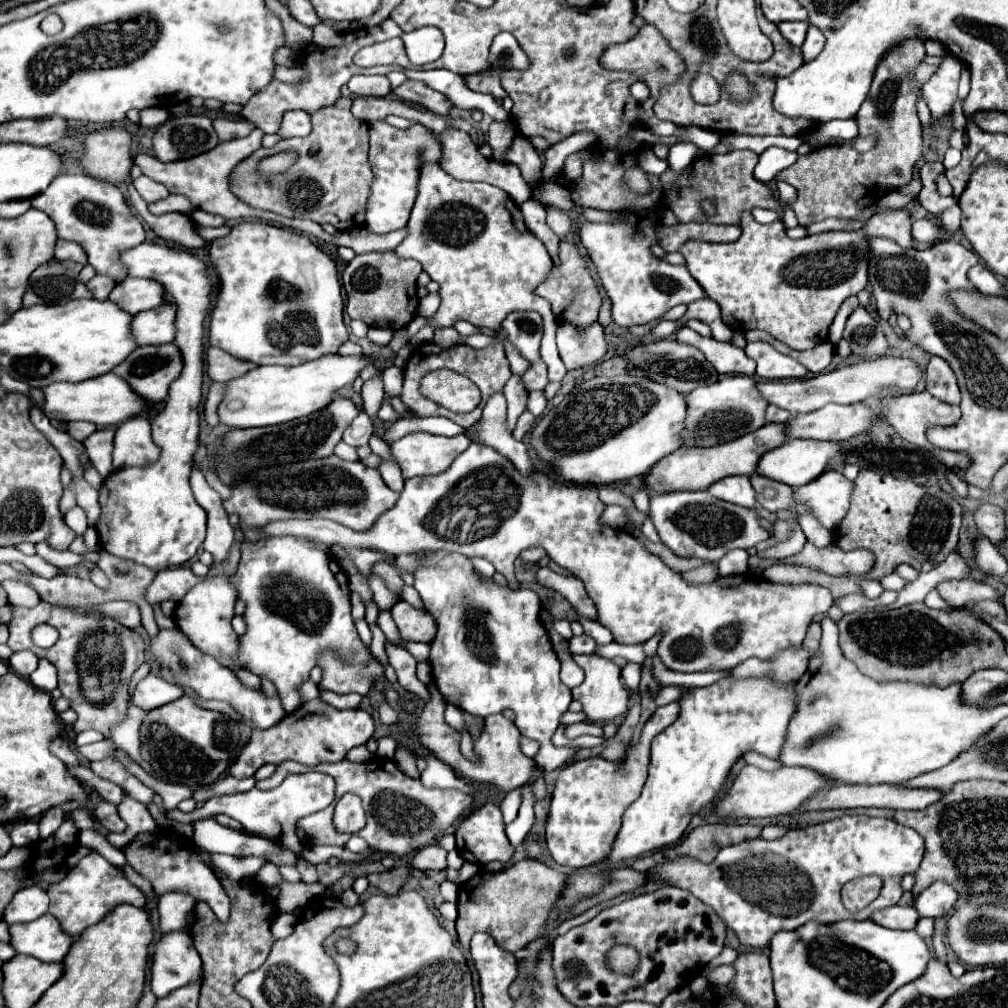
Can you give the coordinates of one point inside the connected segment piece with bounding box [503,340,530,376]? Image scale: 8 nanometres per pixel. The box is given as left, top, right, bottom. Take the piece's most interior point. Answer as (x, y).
(518, 365)

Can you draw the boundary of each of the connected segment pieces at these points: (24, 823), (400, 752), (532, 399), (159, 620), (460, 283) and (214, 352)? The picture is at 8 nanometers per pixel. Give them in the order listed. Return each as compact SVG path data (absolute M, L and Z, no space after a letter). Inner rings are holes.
M24 819L14 823L10 829L10 837L12 837L13 846L16 847L29 847L36 844L40 839L36 821Z
M396 749L394 759L396 759L396 765L400 765L400 769L406 771L406 775L410 775L410 777L420 777L420 773L418 773L418 769L416 769L416 757L414 757L410 751L406 751L406 749Z
M530 391L530 397L528 397L528 409L534 411L536 417L540 417L540 415L544 413L546 405L548 405L548 401L546 401L546 397L544 397L542 391Z
M152 605L154 607L154 619L156 619L156 625L160 627L160 629L176 629L176 625L174 625L174 619L172 617L166 617L162 611L160 611L160 605Z
M422 163L420 165L420 177L418 177L418 197L412 207L412 215L408 221L408 237L396 247L396 253L406 259L416 259L422 263L422 269L430 275L432 281L440 285L440 307L438 311L428 319L424 327L410 339L410 345L420 345L426 341L432 341L434 331L440 327L454 327L458 321L470 321L476 327L484 329L500 329L504 317L512 313L514 309L532 309L542 315L546 321L546 343L540 345L540 357L548 367L548 379L560 381L566 375L566 365L562 363L554 333L556 333L556 317L550 309L550 303L534 295L536 285L540 285L552 265L552 259L544 247L544 243L526 229L522 211L518 205L510 199L510 195L490 183L466 183L450 177L446 171L440 169L438 163Z
M218 347L208 349L208 375L212 381L232 381L236 377L246 375L254 367L254 363L228 355Z

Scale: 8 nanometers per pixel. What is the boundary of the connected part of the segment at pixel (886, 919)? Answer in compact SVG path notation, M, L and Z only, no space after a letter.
M894 905L890 909L882 909L878 913L874 913L872 921L886 927L886 929L914 929L918 923L920 915L914 907L900 907Z

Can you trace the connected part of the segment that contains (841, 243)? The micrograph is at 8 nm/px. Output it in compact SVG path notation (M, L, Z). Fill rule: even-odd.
M906 207L888 209L886 213L872 215L858 231L826 231L818 235L808 235L804 239L790 239L782 221L772 225L760 225L750 213L742 215L742 237L734 243L704 243L686 241L680 247L686 259L688 271L704 287L708 297L716 301L722 309L722 321L734 331L762 329L774 335L778 341L786 343L790 349L814 349L818 343L828 339L828 327L836 311L850 295L860 293L868 283L868 241L872 237L886 237L896 241L900 247L912 247L912 219Z

